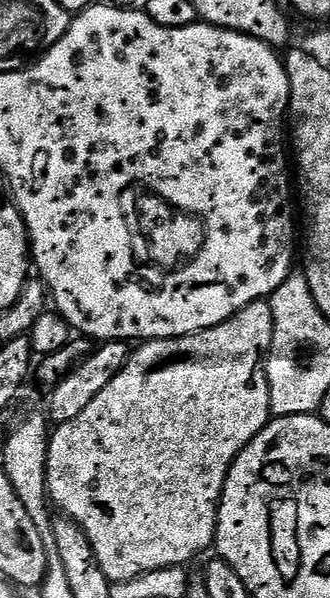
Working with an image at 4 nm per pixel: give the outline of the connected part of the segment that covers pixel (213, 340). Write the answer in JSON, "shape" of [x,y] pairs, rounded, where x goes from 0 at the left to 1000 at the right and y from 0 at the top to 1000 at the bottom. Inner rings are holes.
{"shape":[[[809,500],[761,502],[739,515],[724,515],[706,528],[606,555],[579,555],[573,562],[518,562],[509,569],[442,569],[424,582],[379,602],[373,615],[327,640],[255,686],[197,709],[167,711],[145,732],[145,826],[161,844],[185,849],[191,861],[218,870],[273,900],[285,926],[315,948],[330,972],[400,970],[439,957],[476,950],[567,945],[567,936],[591,933],[603,923],[645,915],[655,900],[655,853],[667,841],[667,826],[691,798],[691,781],[715,769],[715,761],[809,712],[824,696],[824,674],[812,651],[812,619],[806,614],[806,584],[824,575],[830,559],[830,525]]]}

